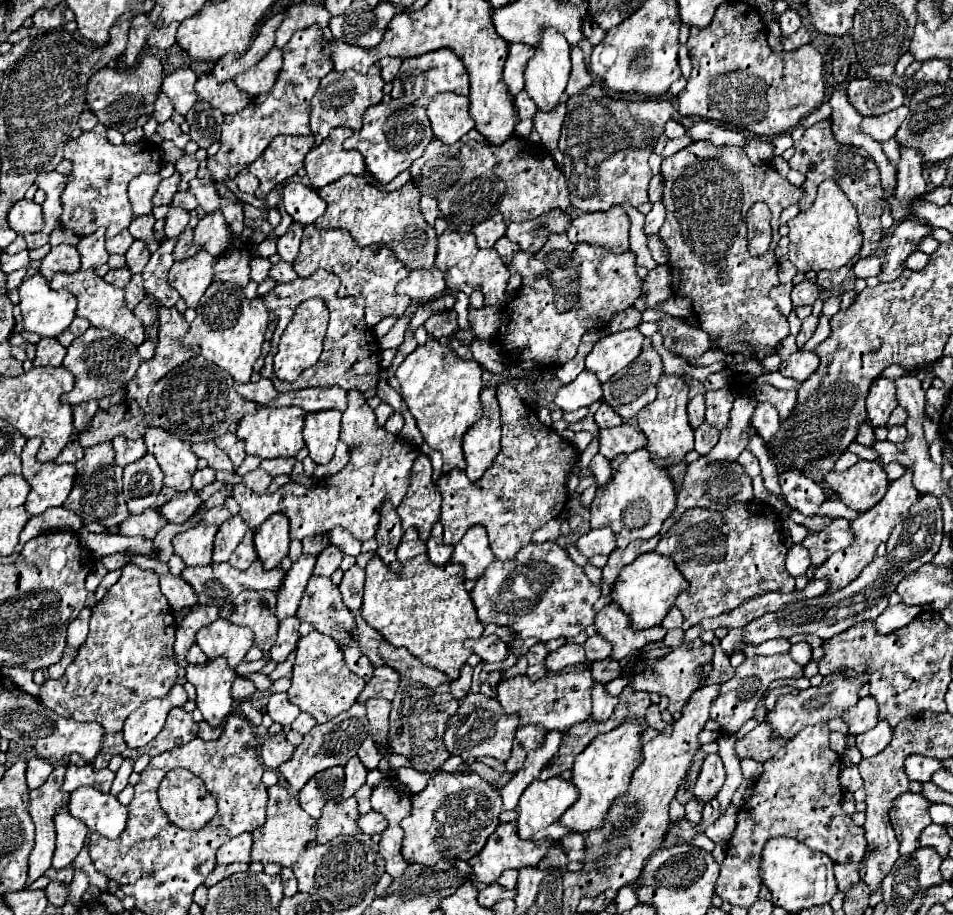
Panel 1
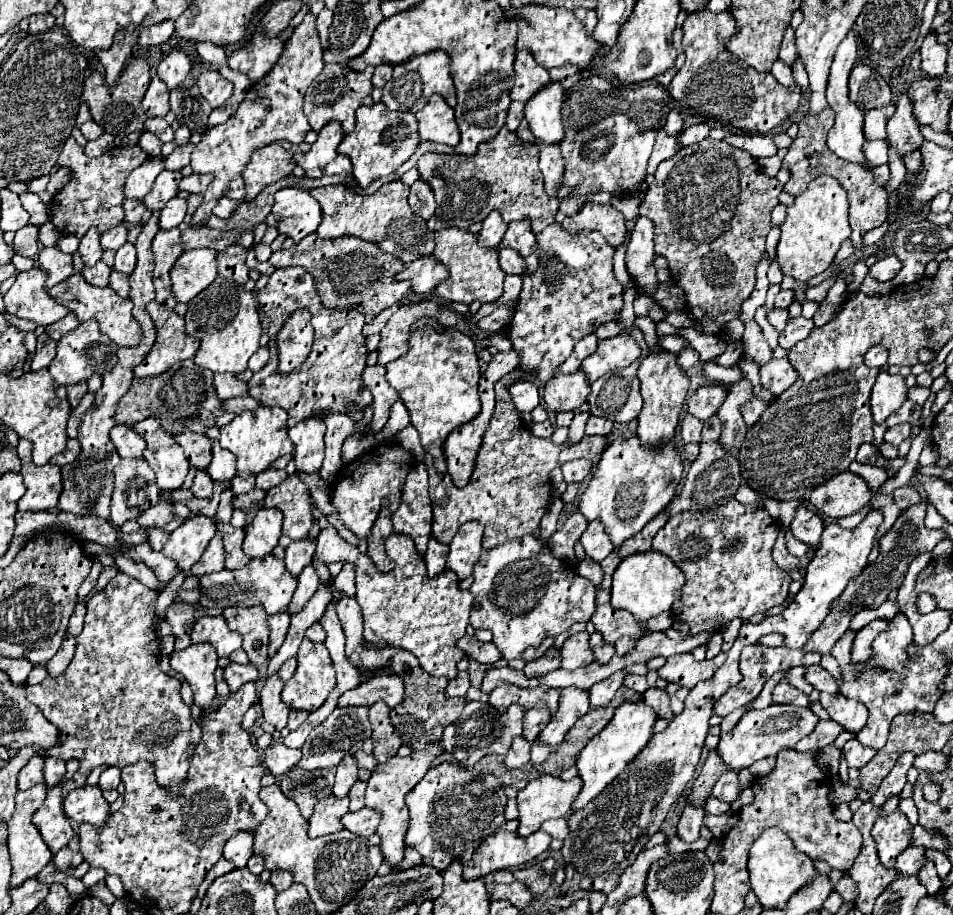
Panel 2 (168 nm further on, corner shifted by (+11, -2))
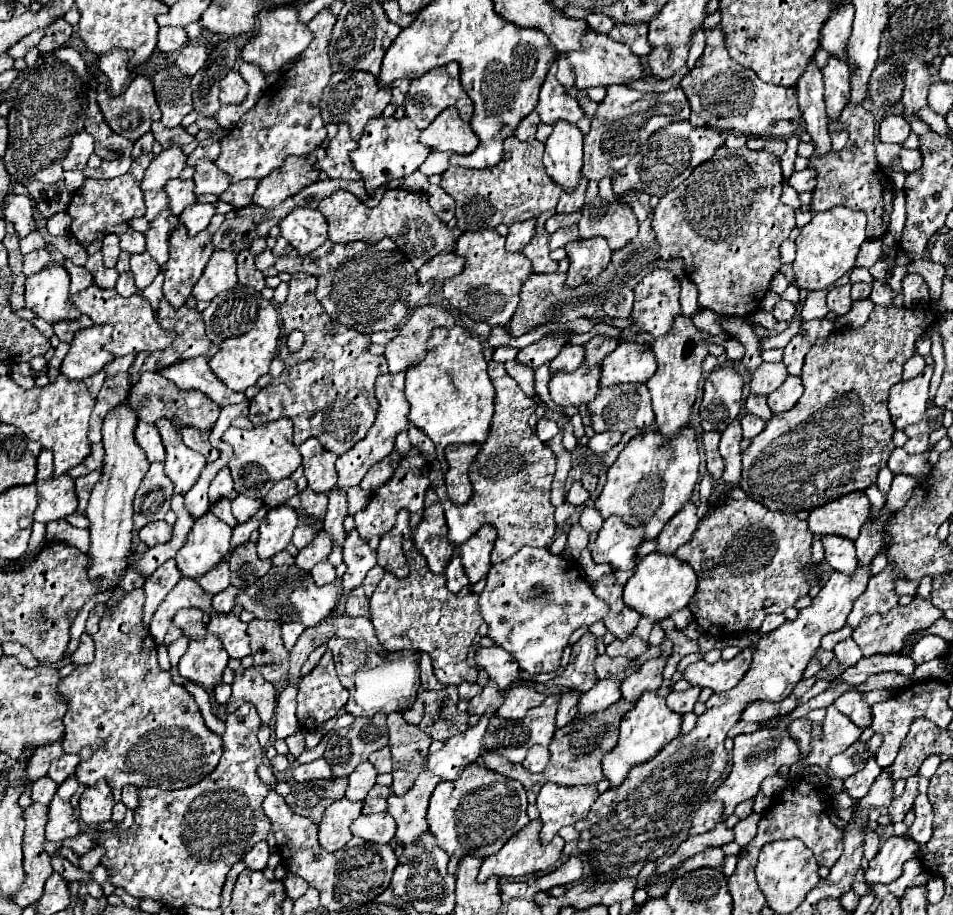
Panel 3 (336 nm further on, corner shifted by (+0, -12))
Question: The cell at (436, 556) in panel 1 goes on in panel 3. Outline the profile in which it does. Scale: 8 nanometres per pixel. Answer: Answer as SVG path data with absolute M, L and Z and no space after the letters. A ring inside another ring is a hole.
M454 554L452 560L448 562L444 576L446 576L446 588L450 592L458 592L458 590L462 590L464 586L470 584L468 578L466 578L466 574L464 574L464 568L462 568L462 562L460 562L458 554Z

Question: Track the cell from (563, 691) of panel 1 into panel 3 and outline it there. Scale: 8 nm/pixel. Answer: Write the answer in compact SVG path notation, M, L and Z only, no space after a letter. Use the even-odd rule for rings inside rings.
M512 684L512 688L508 690L508 696L504 700L504 704L498 708L498 716L502 718L512 718L512 720L520 720L526 716L528 708L540 706L540 702L544 702L546 696L536 692L532 686L526 688L522 684Z

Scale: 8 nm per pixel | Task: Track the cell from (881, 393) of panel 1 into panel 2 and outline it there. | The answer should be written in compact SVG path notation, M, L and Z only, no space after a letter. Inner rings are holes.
M885 370L879 372L871 392L871 410L875 422L885 422L891 412L901 408L907 400L907 384L903 376L891 376Z

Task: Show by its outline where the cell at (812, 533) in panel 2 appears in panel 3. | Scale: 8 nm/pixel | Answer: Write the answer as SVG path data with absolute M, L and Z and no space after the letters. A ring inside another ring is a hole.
M828 534L822 536L822 546L824 546L824 558L830 568L842 574L852 574L852 570L856 568L856 550L852 540Z

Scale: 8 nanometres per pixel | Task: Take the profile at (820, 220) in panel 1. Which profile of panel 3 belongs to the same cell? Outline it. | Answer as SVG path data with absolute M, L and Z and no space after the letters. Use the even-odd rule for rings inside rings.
M834 206L828 212L812 212L812 220L800 228L796 238L796 260L792 262L798 288L812 292L834 284L844 272L854 268L860 244L866 240L866 214L846 206Z

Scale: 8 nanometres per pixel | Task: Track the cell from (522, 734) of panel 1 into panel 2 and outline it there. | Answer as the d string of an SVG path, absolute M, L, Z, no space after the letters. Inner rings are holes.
M535 704L525 714L525 720L523 720L523 736L529 742L533 742L537 738L537 734L549 724L549 720L551 720L549 708L545 708L545 704Z

